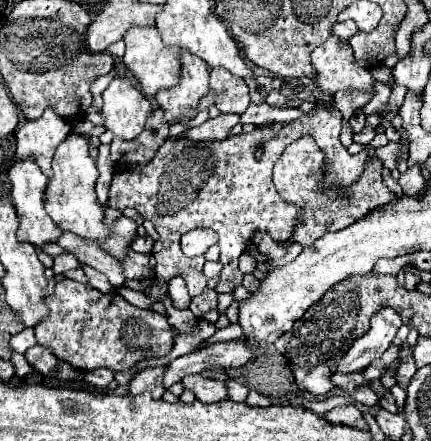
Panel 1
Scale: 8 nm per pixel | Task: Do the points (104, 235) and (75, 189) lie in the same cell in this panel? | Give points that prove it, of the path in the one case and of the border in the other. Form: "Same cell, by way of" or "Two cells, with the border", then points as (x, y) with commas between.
Same cell, by way of (85, 212)

